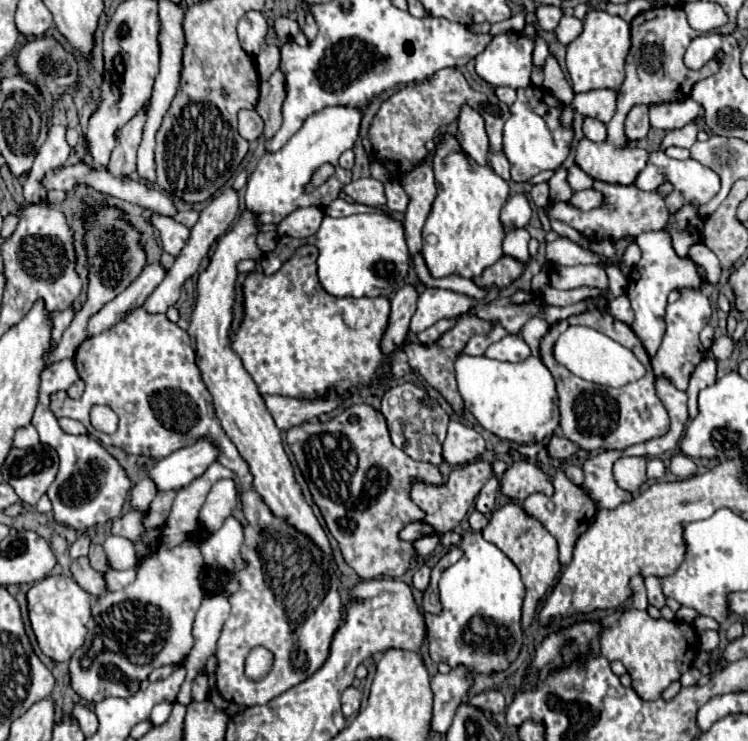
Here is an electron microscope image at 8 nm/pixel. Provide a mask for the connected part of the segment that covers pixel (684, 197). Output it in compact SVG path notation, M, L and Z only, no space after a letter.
M654 151L654 153L650 153L648 165L636 177L634 185L642 191L654 191L664 181L670 181L674 185L674 191L666 197L666 207L670 213L676 213L684 205L696 205L696 207L704 205L704 203L708 203L708 199L712 199L720 191L720 177L712 169L704 167L702 163L698 163L694 159L678 161L678 159L670 159L664 151Z

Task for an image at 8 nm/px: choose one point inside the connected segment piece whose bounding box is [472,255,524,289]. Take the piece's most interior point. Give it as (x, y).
(505, 270)

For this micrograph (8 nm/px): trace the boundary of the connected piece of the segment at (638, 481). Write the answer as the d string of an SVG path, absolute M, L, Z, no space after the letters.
M624 457L613 466L616 483L626 491L634 493L646 483L646 459L644 457Z

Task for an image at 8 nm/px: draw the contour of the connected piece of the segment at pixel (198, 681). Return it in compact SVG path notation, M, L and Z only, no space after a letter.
M200 673L200 675L194 679L192 699L196 699L196 701L208 699L208 681L206 681L206 675L204 675L204 673Z

